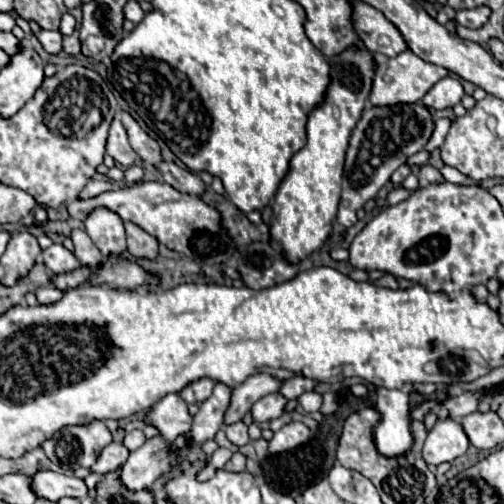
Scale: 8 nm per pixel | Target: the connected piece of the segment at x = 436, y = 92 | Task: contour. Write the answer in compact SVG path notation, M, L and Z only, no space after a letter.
M444 77L422 97L422 103L430 109L448 109L460 103L462 95L464 95L464 89L460 81L454 77Z

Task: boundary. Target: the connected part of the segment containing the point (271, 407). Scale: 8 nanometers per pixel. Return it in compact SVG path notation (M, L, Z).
M272 393L272 395L266 395L262 397L260 401L256 401L252 405L252 417L256 423L264 423L264 421L272 421L276 417L280 417L284 413L284 407L286 407L286 399L282 399L282 395L278 393Z

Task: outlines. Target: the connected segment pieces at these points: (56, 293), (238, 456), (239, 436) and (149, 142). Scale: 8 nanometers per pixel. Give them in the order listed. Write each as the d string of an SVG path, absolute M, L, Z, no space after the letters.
M40 287L40 289L36 291L36 297L38 297L38 303L40 303L40 305L52 305L52 303L60 301L62 295L64 295L64 293L62 293L60 289L56 289L56 287Z
M237 451L233 454L232 458L223 467L223 470L228 472L242 472L245 471L246 457Z
M234 423L234 425L230 425L230 427L224 427L224 431L226 431L226 437L228 437L234 445L238 445L238 447L250 443L248 427L246 427L244 423Z
M122 111L122 125L126 127L128 131L128 139L130 139L130 145L134 147L134 151L140 155L140 159L144 161L144 165L156 165L162 161L160 157L160 147L158 143L136 123L136 119Z

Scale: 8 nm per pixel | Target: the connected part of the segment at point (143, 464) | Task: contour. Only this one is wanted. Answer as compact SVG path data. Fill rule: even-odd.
M160 437L146 441L138 451L132 451L122 467L120 481L130 491L148 489L162 473L170 469L170 445Z

